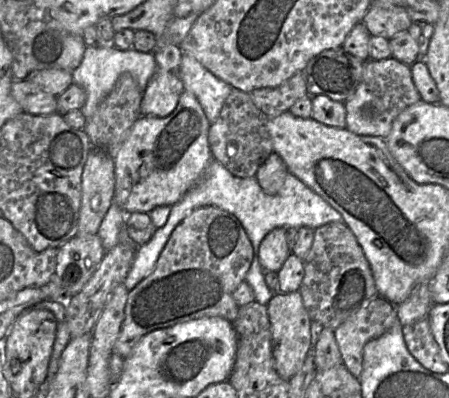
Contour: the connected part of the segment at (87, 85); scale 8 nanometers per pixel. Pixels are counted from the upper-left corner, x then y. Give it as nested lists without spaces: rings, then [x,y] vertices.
[[[113,44],[96,47],[86,46],[80,65],[72,72],[72,84],[82,87],[86,92],[87,98],[81,108],[86,121],[93,116],[99,104],[114,88],[122,73],[130,73],[143,92],[155,71],[156,61],[152,52],[139,52],[134,48],[120,50]]]

